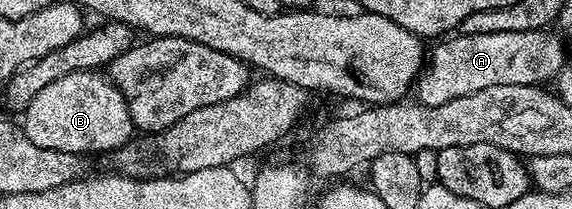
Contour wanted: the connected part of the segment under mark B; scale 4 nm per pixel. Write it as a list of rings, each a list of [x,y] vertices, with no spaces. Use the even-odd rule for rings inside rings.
[[[99,70],[66,73],[66,77],[58,77],[58,81],[50,81],[30,105],[22,112],[22,126],[26,137],[34,141],[34,145],[42,145],[42,149],[58,149],[62,153],[84,155],[88,151],[105,151],[111,153],[124,147],[133,138],[134,128],[130,109],[122,97],[122,93],[113,85],[111,79]]]

